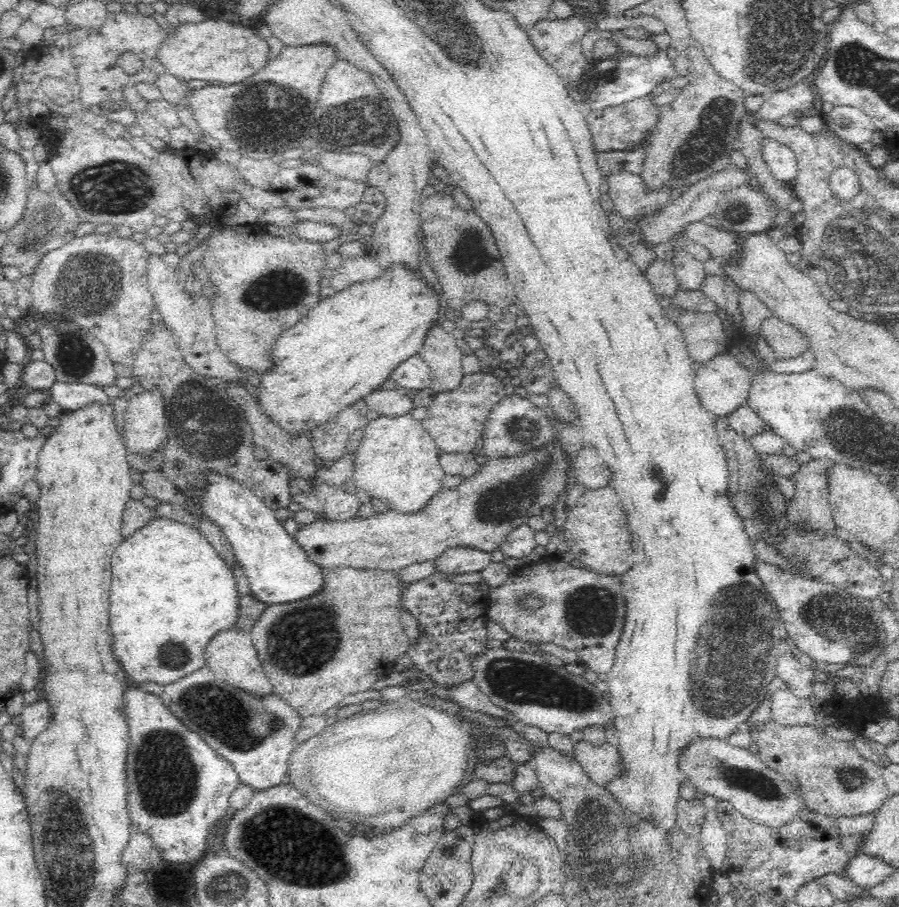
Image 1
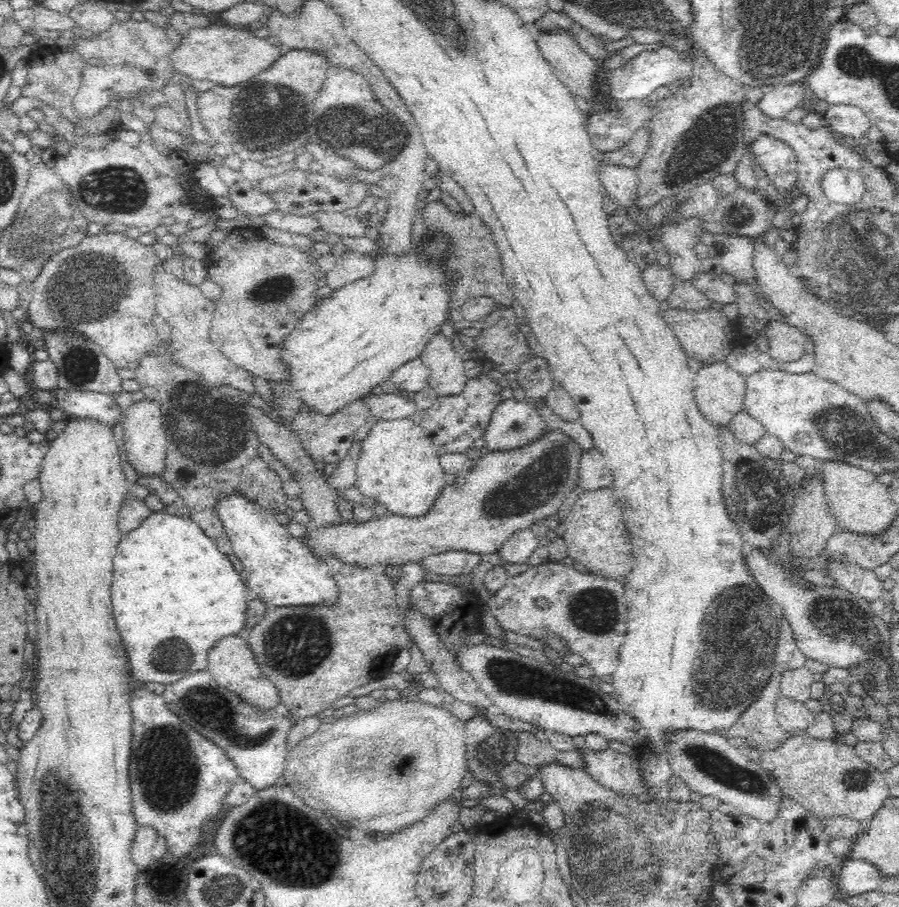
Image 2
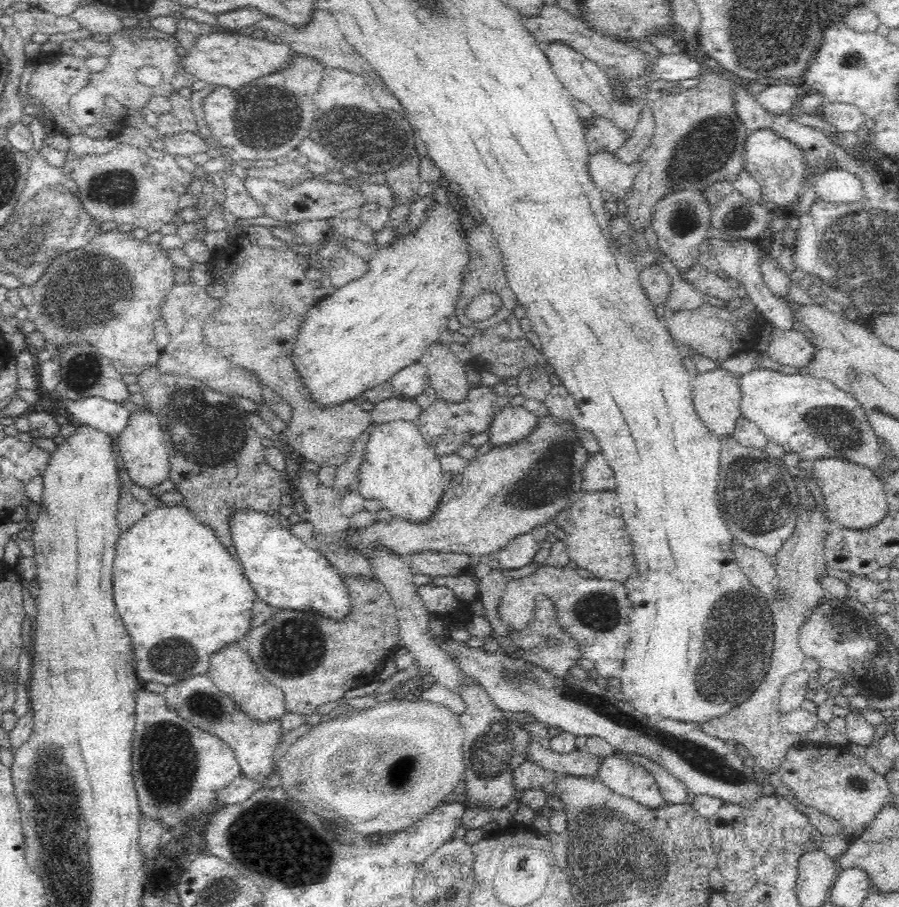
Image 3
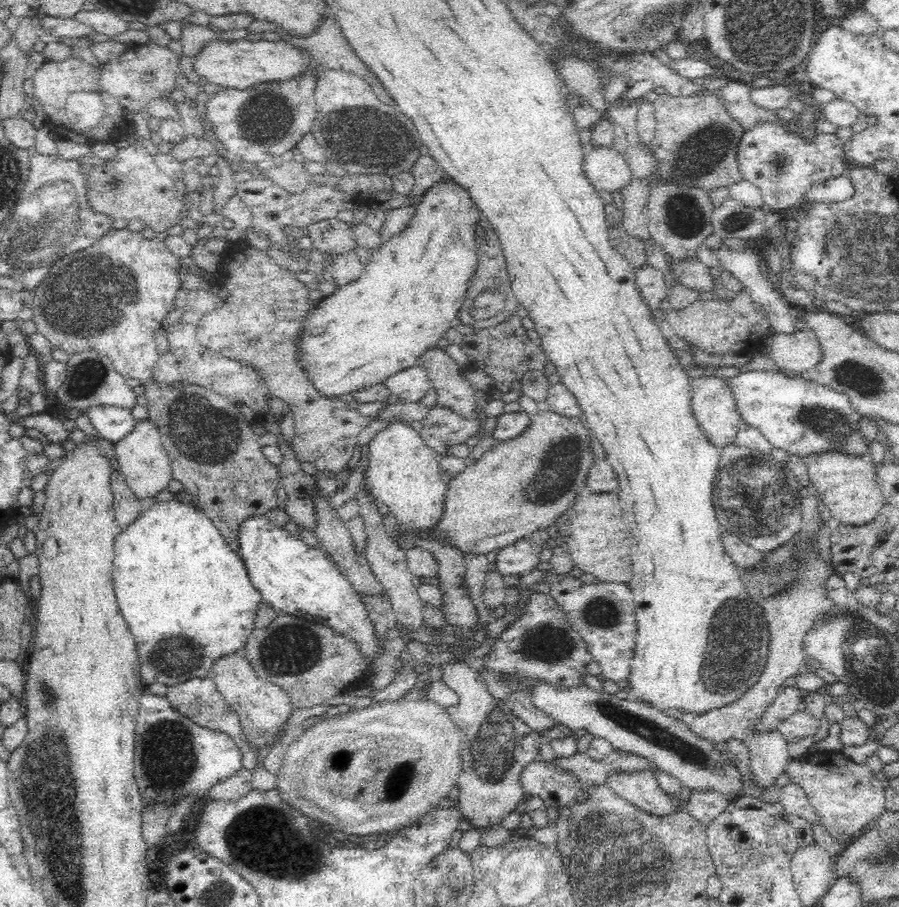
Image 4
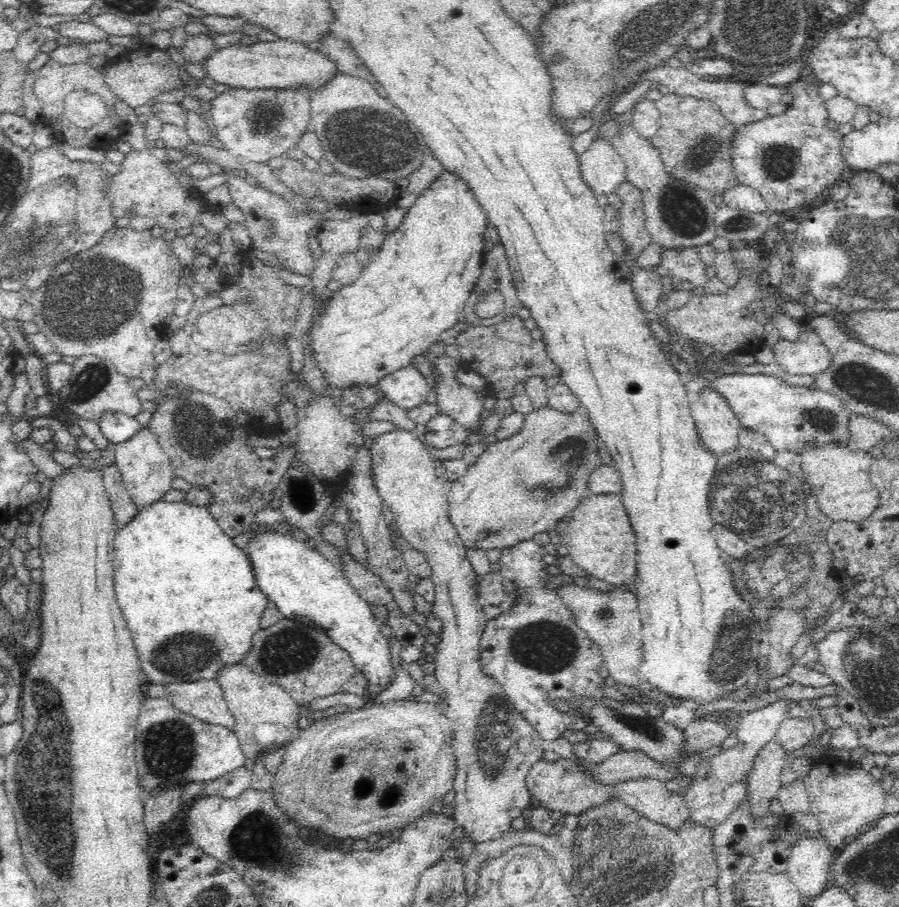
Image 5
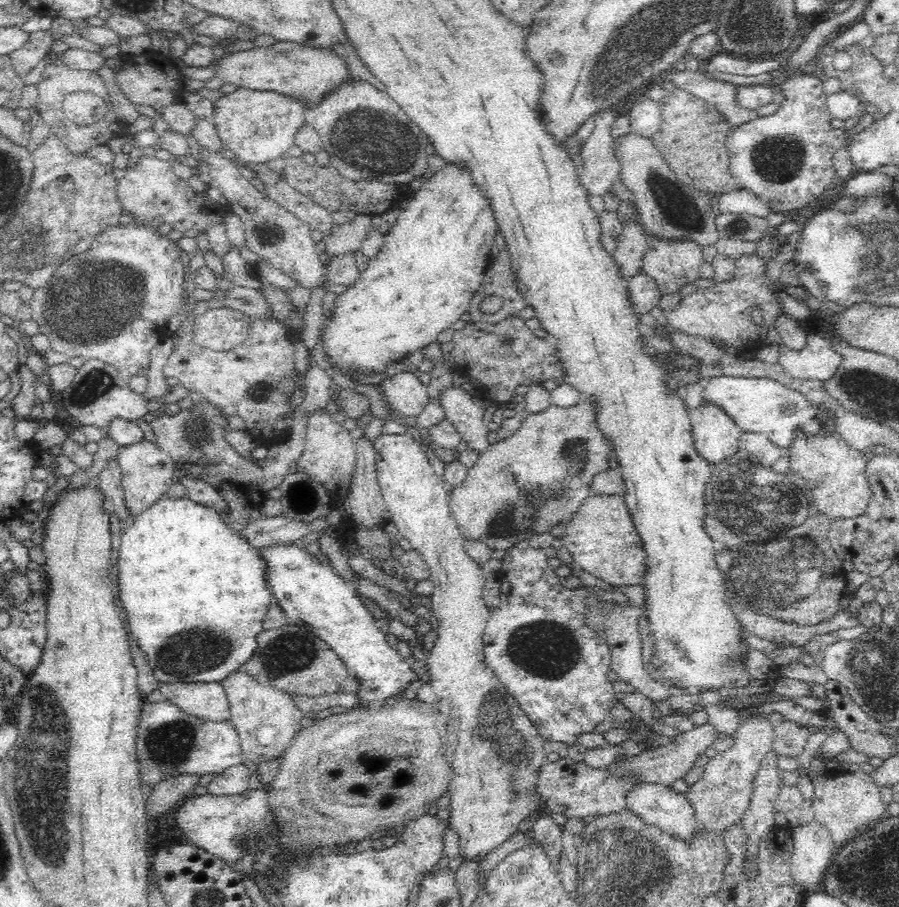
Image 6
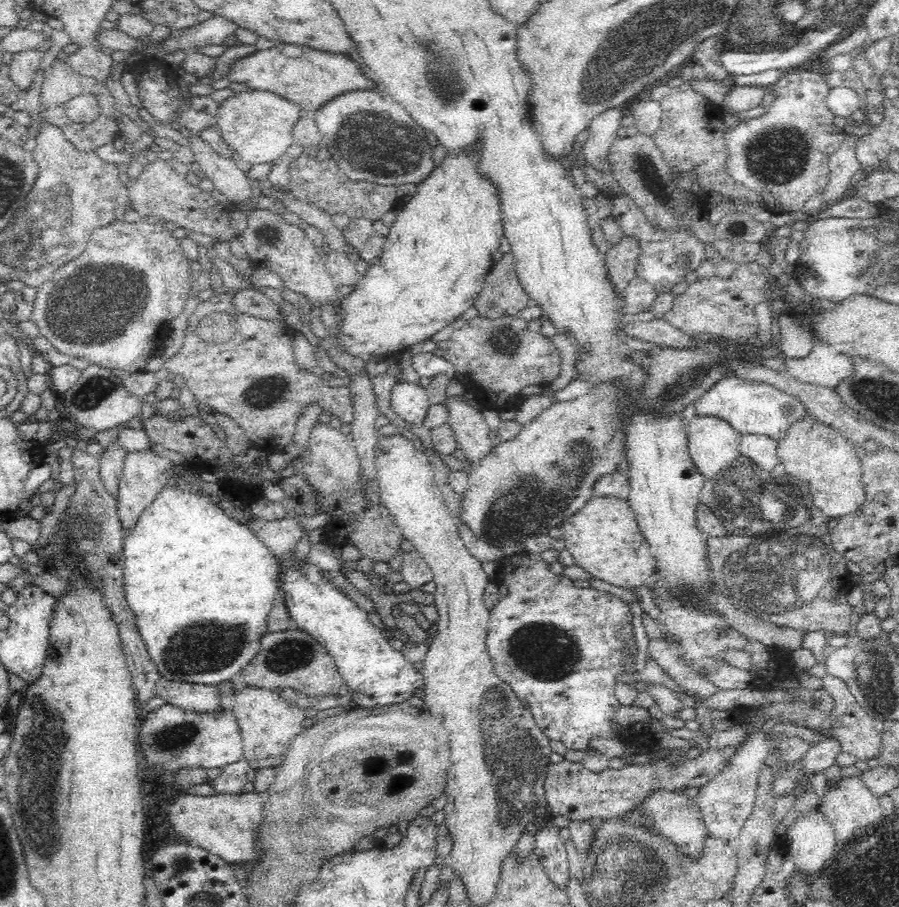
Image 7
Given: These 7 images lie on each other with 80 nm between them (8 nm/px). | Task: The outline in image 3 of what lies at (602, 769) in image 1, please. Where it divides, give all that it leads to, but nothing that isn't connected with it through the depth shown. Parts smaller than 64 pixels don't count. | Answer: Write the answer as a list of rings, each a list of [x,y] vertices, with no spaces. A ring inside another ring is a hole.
[[[614,754],[599,759],[597,777],[604,786],[647,808],[662,808],[666,804],[658,783],[646,768]]]

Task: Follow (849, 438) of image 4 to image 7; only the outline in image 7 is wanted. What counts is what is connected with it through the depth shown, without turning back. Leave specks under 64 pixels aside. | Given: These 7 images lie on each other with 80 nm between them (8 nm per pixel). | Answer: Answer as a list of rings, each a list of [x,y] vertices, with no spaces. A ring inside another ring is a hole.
[[[734,375],[722,377],[695,402],[696,415],[720,417],[741,435],[763,434],[775,441],[782,440],[794,422],[812,417],[798,397],[770,383],[748,381]]]

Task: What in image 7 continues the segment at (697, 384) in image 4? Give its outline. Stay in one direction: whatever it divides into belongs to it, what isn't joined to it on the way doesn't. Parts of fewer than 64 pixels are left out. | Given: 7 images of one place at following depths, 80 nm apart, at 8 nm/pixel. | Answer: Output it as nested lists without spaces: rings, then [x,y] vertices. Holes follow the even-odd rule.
[[[696,415],[690,420],[688,453],[705,481],[732,465],[740,455],[740,439],[741,434],[720,417]]]

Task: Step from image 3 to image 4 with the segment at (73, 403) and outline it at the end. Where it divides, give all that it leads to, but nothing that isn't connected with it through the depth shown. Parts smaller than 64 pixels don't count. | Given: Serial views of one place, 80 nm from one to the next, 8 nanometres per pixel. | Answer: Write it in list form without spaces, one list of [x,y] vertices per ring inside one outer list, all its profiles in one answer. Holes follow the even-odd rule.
[[[92,405],[84,416],[90,419],[101,438],[112,443],[122,440],[135,425],[131,411],[112,405]]]

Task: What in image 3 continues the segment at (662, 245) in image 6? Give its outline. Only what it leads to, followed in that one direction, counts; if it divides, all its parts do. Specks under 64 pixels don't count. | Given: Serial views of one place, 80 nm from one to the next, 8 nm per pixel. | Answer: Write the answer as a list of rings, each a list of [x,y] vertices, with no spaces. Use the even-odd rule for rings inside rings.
[[[696,264],[680,275],[690,282],[697,291],[704,293],[706,297],[715,296],[725,301],[734,298],[734,289],[728,285],[728,281],[717,276],[716,272],[710,272],[700,264]]]

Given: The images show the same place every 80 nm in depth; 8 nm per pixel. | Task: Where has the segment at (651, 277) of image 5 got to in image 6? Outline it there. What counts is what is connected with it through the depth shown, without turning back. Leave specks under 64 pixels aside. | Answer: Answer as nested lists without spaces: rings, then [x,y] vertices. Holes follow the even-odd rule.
[[[644,272],[628,279],[628,297],[632,301],[632,309],[639,315],[649,313],[654,306],[658,306],[662,296],[654,278]]]

